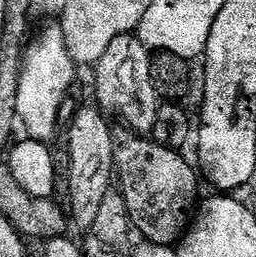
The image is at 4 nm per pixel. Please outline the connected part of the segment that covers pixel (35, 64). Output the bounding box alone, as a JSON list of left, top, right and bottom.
[17,22,79,141]

